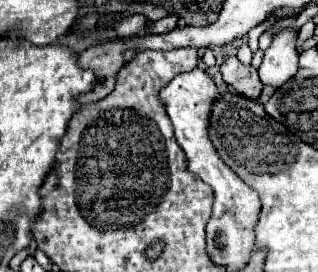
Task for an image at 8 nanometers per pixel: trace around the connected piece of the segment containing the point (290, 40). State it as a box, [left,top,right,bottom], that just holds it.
[258,29,298,87]

